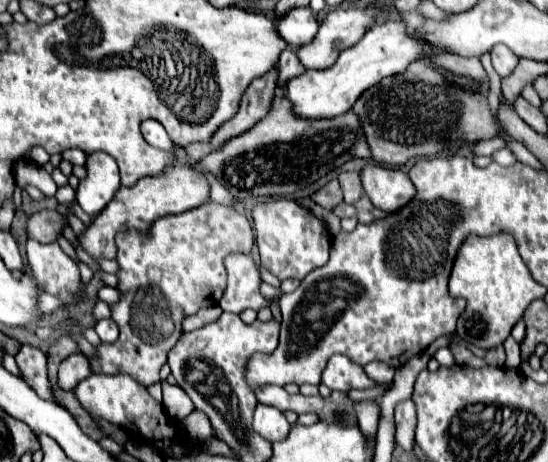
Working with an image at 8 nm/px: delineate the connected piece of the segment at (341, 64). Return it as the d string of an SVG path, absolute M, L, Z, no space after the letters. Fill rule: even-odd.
M378 23L372 25L366 35L352 47L344 49L336 63L328 69L306 69L302 77L294 77L286 85L286 97L292 103L292 113L304 119L332 119L352 109L354 101L364 89L376 85L382 77L404 73L408 63L424 57L426 49L410 39L404 23Z

